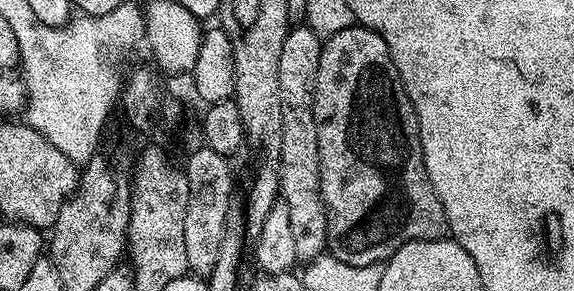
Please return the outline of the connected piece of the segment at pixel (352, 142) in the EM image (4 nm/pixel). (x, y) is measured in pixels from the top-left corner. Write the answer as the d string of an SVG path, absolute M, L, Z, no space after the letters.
M354 26L347 30L339 30L339 34L328 37L322 43L319 54L319 74L313 83L313 116L317 119L317 137L319 138L319 166L321 167L321 193L327 210L327 242L328 255L339 258L339 262L347 262L351 266L371 266L390 260L403 246L412 240L440 240L449 232L449 222L445 219L445 211L427 178L427 170L423 162L421 136L417 132L417 115L401 85L399 74L393 65L391 54L387 50L387 42L378 32L370 28Z

